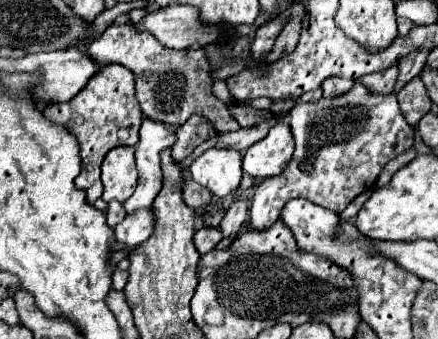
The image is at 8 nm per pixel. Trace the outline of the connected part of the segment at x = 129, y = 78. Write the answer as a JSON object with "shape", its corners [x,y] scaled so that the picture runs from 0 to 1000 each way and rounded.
{"shape":[[[244,189],[199,242],[199,254],[176,277],[176,289],[148,307],[112,307],[98,324],[98,336],[116,360],[148,366],[162,383],[162,395],[176,401],[194,496],[171,525],[171,543],[199,572],[199,596],[212,602],[235,566],[226,513],[240,454],[263,431],[308,431],[317,419],[317,372],[326,336],[317,324],[317,301],[308,295],[304,212],[272,189]]]}

